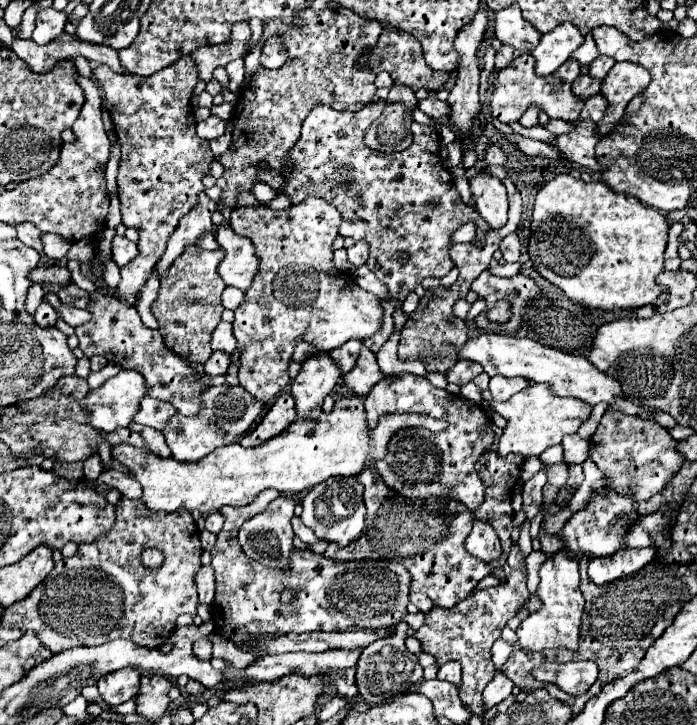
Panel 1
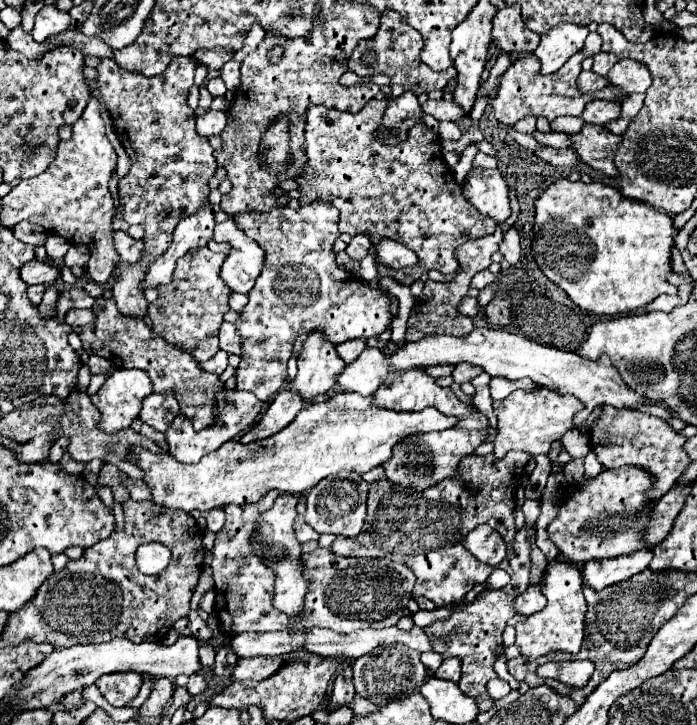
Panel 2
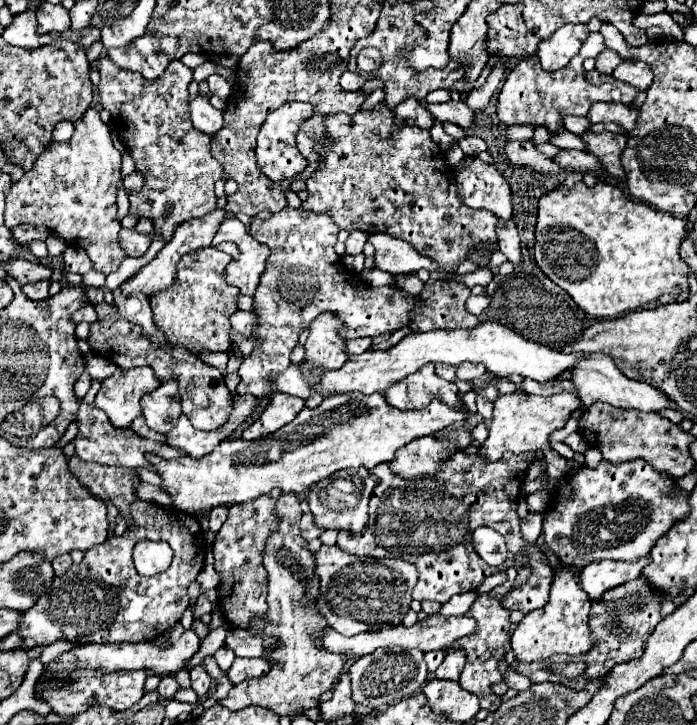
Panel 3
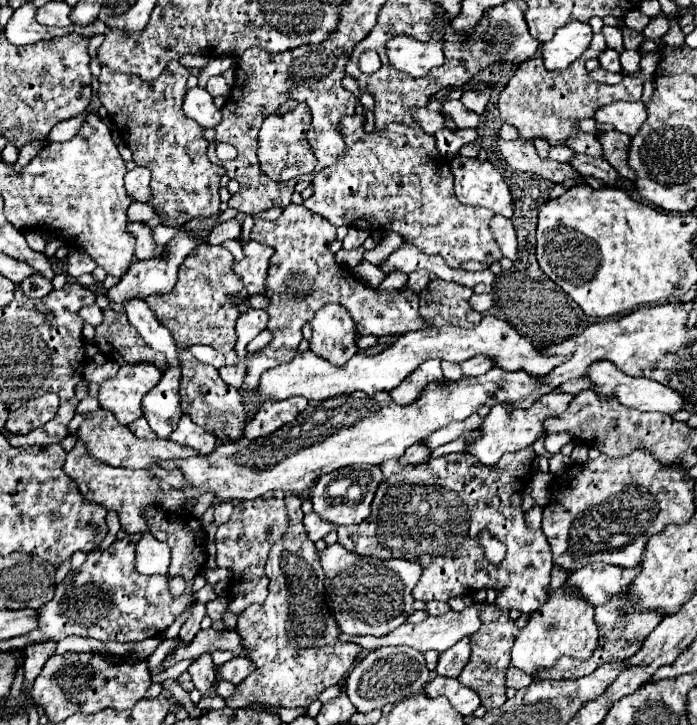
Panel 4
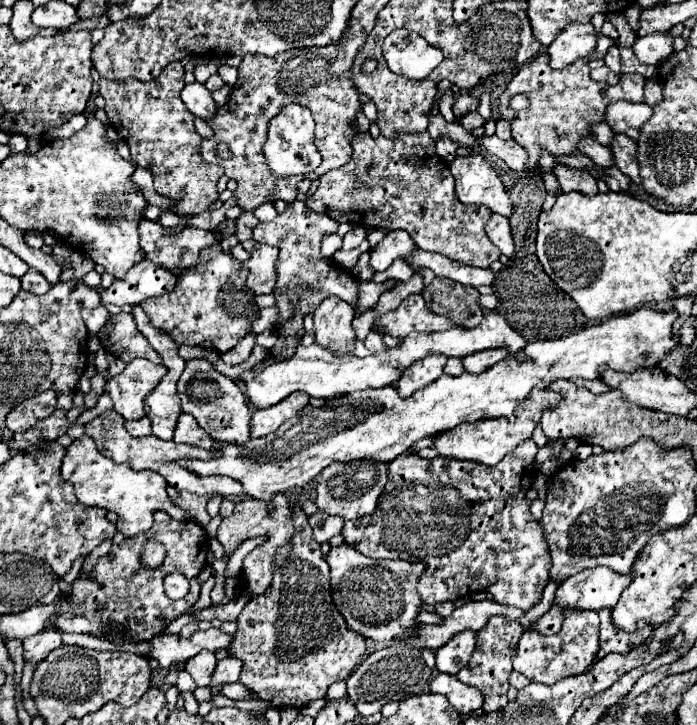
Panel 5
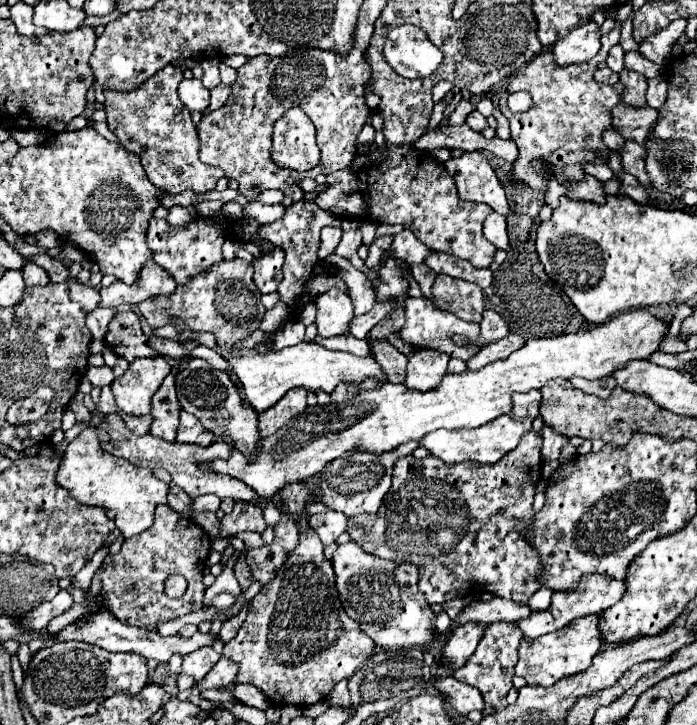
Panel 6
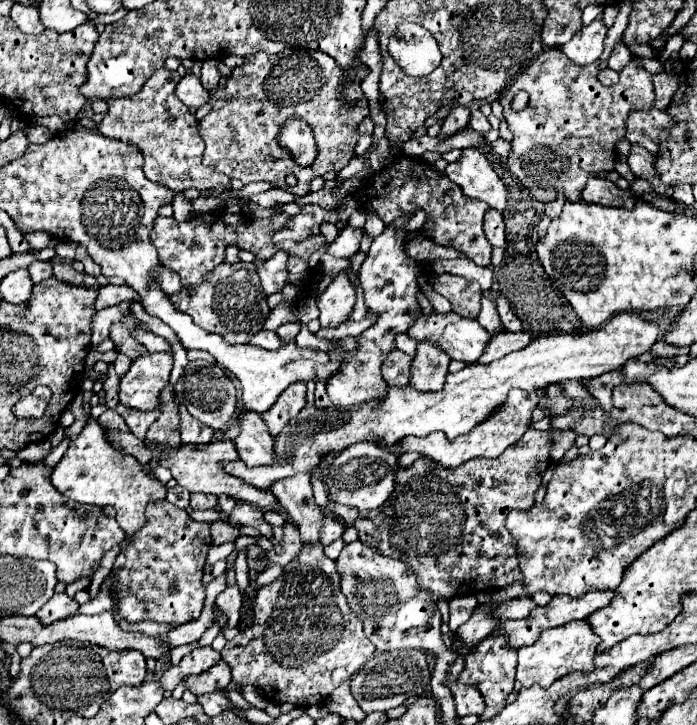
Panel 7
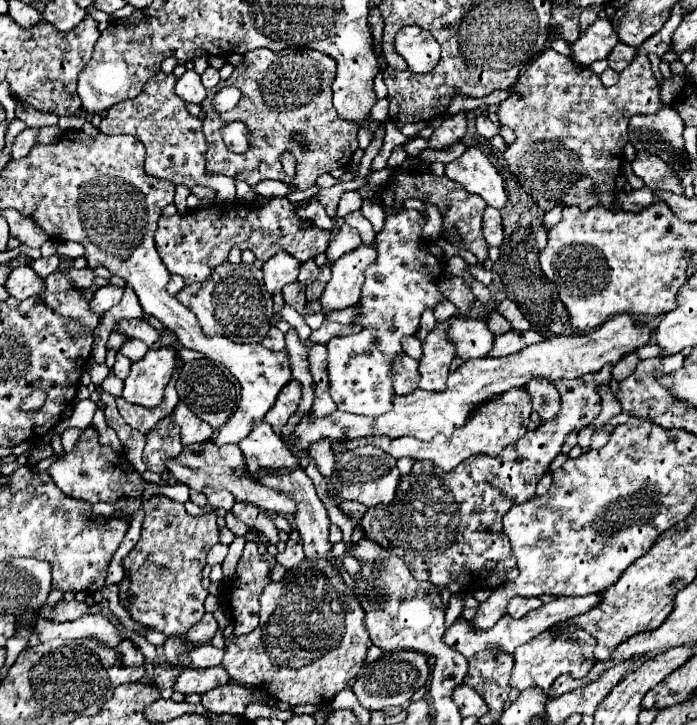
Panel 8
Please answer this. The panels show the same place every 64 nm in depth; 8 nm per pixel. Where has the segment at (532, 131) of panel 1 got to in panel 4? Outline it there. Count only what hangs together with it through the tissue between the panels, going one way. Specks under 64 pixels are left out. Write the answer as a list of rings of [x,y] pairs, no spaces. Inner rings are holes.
[[[592,132],[574,134],[566,142],[566,146],[572,148],[574,152],[578,152],[578,154],[586,154],[586,156],[592,156],[592,158],[602,158],[602,148],[598,144],[598,136],[594,136]]]

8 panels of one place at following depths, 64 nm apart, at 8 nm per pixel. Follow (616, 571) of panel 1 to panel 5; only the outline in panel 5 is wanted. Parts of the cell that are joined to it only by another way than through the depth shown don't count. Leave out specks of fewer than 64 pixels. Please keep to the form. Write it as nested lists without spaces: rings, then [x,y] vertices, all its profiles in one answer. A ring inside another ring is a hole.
[[[604,566],[594,568],[594,570],[578,572],[576,576],[568,578],[566,582],[562,582],[562,584],[558,586],[552,608],[550,608],[542,618],[534,620],[528,628],[536,628],[536,632],[540,632],[540,634],[556,634],[556,632],[560,632],[560,624],[562,624],[566,612],[570,612],[570,610],[576,610],[576,612],[582,610],[582,612],[584,612],[584,610],[612,608],[612,606],[618,602],[618,598],[622,596],[622,592],[628,588],[630,580],[632,580],[630,574],[622,576],[622,574],[616,574],[616,572],[612,572],[612,570],[604,568]]]

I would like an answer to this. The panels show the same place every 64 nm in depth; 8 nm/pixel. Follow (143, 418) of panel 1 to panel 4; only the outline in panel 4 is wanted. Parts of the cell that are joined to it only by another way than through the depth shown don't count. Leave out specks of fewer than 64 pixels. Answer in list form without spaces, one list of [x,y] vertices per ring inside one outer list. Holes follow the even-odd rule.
[[[170,358],[170,364],[166,366],[162,380],[142,400],[142,412],[150,428],[160,438],[170,436],[182,416],[178,380],[180,380],[180,364],[174,358]]]

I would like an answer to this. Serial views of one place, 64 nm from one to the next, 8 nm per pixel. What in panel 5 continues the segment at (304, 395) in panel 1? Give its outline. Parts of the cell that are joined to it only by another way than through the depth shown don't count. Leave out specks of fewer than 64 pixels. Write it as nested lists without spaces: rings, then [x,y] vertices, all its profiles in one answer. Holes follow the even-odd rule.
[[[338,296],[324,298],[314,312],[316,344],[338,354],[352,354],[356,342],[350,326],[352,318],[354,310],[350,304],[346,304],[346,300],[340,300]]]

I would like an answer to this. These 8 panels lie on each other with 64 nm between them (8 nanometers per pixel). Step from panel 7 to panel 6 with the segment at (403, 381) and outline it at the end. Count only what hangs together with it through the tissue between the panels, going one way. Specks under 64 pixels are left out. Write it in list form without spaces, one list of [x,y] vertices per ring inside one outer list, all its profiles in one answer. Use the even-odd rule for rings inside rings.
[[[378,342],[376,344],[376,350],[374,350],[374,356],[376,356],[378,364],[384,368],[384,374],[386,374],[386,380],[388,382],[402,382],[404,384],[408,358],[402,352],[398,352],[388,342],[382,342],[382,344]]]

